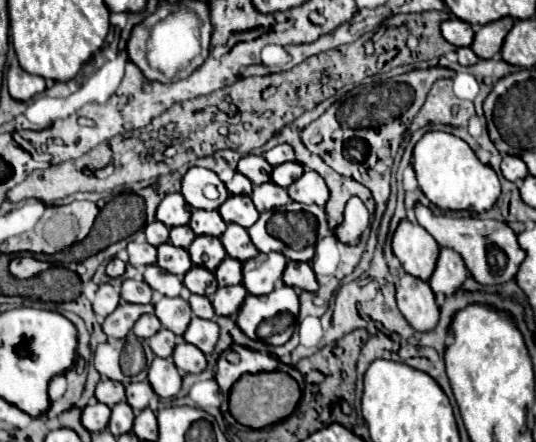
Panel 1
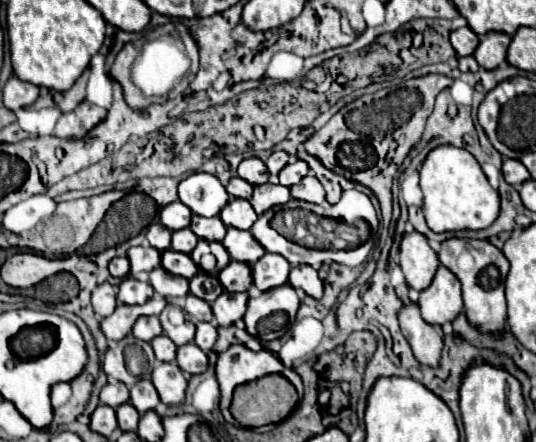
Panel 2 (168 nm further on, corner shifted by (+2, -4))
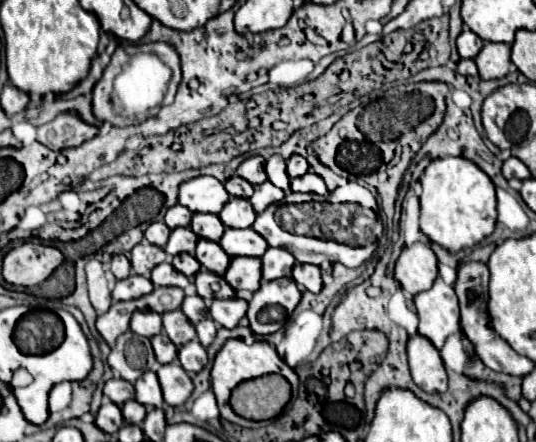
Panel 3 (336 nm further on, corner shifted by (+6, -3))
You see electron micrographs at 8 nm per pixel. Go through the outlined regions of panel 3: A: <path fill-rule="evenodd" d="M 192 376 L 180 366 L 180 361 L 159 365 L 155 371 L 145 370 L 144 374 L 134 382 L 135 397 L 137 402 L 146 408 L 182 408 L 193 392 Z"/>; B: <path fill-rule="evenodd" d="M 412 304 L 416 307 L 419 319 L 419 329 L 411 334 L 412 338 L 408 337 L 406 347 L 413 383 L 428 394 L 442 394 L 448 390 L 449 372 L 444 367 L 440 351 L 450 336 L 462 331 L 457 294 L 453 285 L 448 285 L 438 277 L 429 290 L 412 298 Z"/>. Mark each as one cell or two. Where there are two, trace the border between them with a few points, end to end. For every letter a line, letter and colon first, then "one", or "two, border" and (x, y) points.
A: two, border (155, 370), (162, 398), (166, 405)
B: two, border (416, 331), (428, 341), (440, 350)

